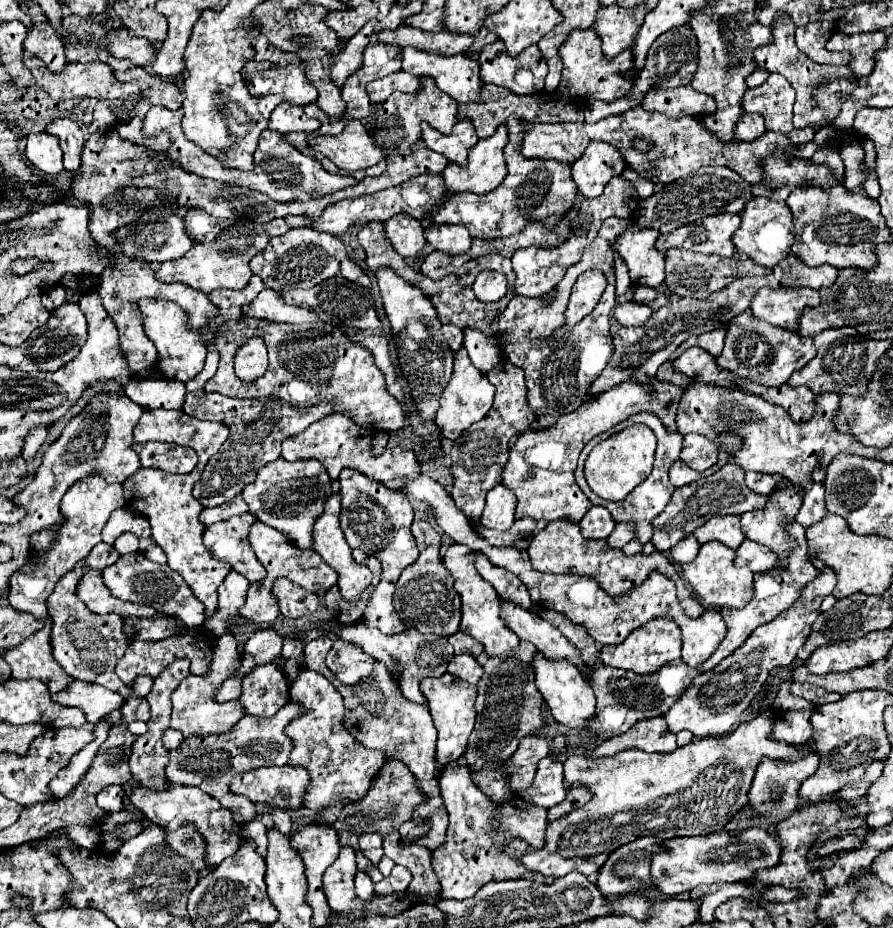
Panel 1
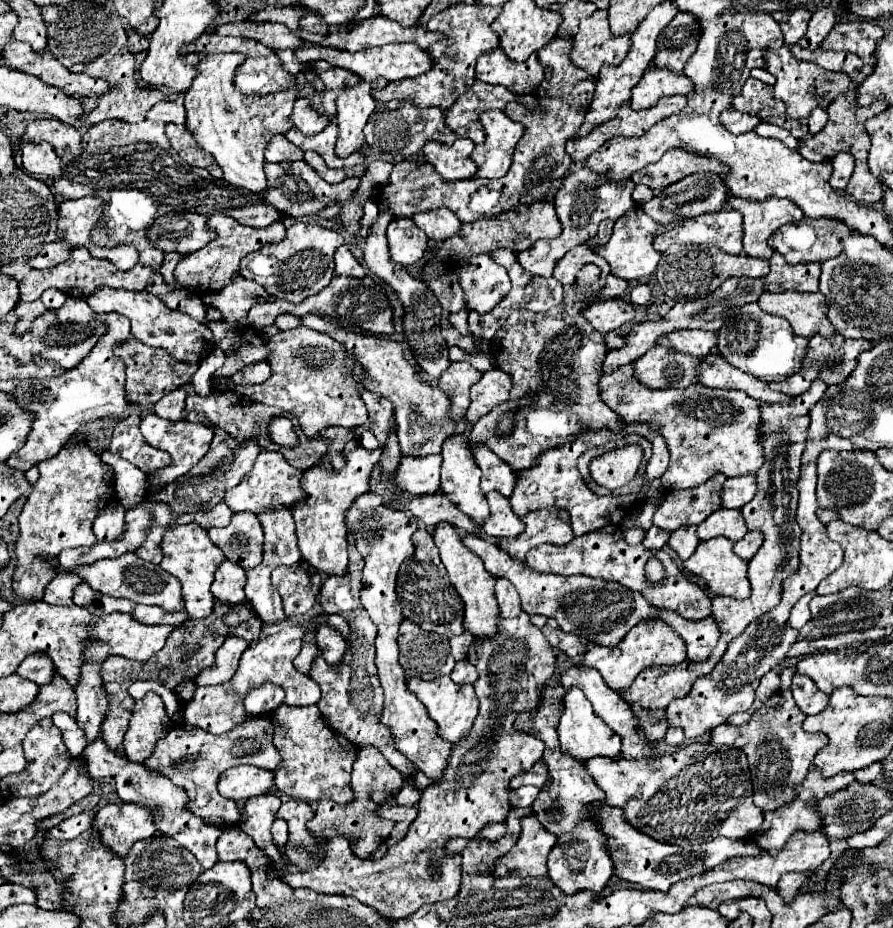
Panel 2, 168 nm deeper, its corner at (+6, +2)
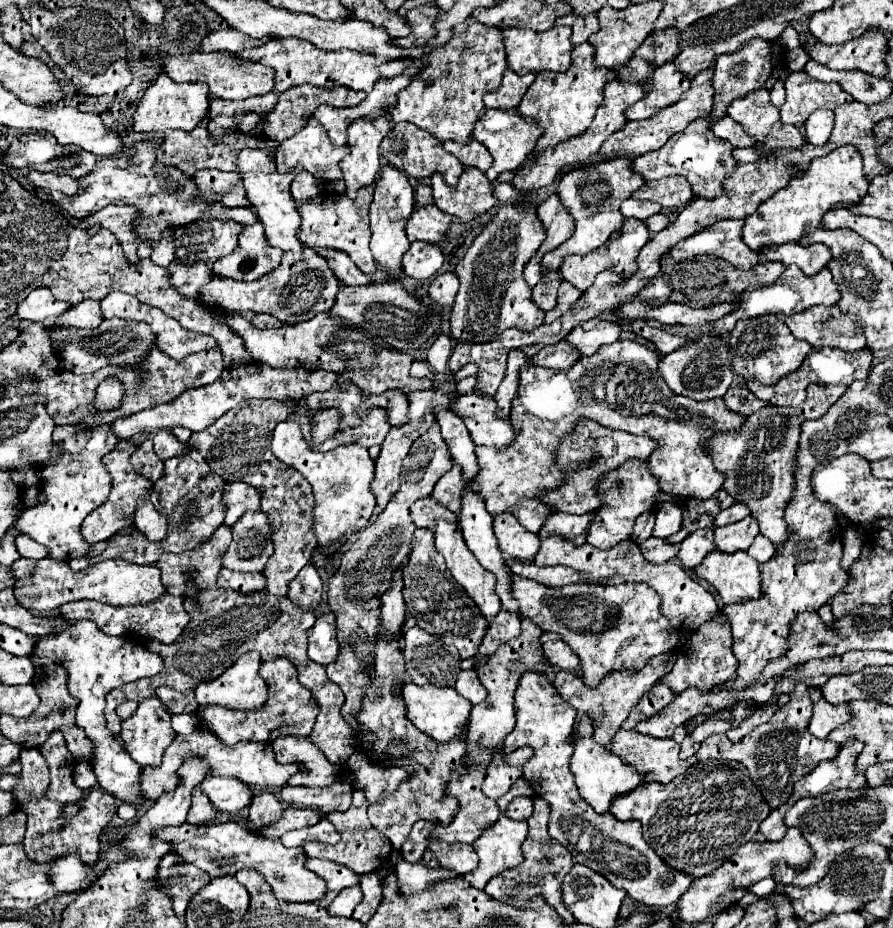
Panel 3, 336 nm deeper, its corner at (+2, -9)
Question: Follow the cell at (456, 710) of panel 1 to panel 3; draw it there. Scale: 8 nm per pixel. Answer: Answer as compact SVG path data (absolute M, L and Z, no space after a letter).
M406 684L402 688L402 696L406 700L406 708L408 708L408 720L424 734L428 734L430 738L438 740L438 742L446 742L450 738L454 738L456 734L460 734L466 724L468 724L468 716L472 710L472 704L462 698L454 688L440 688L434 684L424 684L424 686L416 686L416 684Z

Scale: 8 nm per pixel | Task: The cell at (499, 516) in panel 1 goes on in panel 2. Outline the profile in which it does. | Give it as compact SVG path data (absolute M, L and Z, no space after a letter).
M498 491L486 493L486 499L488 499L488 505L490 505L490 517L482 525L486 535L492 535L492 537L518 537L524 531L524 523L512 511L508 499Z

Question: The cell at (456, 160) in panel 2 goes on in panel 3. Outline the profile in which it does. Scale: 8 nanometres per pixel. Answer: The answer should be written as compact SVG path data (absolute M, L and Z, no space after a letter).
M466 168L456 188L446 186L438 174L430 178L430 184L434 190L434 204L460 222L476 220L498 202L494 198L494 184L490 184L478 168Z

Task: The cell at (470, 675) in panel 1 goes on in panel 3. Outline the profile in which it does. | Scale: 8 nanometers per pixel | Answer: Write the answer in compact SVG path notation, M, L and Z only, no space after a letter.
M462 670L458 674L458 680L456 680L454 688L460 696L470 700L472 704L480 704L482 700L486 700L486 688L480 684L480 680L476 676L476 670Z

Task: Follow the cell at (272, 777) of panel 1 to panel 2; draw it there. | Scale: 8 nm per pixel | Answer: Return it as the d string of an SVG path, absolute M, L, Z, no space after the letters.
M238 765L234 769L228 769L218 781L220 795L232 801L258 797L260 793L270 793L272 787L274 771L258 769L252 765Z

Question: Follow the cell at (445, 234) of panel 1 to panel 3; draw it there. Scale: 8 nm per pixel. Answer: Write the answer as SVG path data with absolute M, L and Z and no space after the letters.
M428 204L426 208L414 208L414 212L406 224L406 234L408 234L410 242L422 240L422 242L438 244L452 220L454 220L452 216L438 210L438 206L434 206L434 204Z

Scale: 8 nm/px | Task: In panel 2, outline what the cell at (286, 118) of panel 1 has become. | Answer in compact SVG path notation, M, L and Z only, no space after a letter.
M296 99L294 103L294 111L290 115L290 121L294 121L294 129L306 133L306 135L314 135L320 133L330 121L322 115L318 115L306 99Z

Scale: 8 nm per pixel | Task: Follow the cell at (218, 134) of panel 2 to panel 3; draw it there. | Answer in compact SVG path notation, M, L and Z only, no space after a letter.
M242 150L238 154L238 172L242 174L244 188L248 192L248 200L252 202L270 246L280 248L284 252L292 252L296 260L302 258L302 244L298 240L298 224L300 214L290 194L290 184L294 182L295 176L302 171L302 165L297 164L295 171L288 174L278 174L274 160L264 150Z

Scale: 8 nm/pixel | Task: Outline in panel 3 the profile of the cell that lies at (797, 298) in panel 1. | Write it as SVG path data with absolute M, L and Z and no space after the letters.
M814 306L810 310L804 310L800 314L794 316L784 316L778 314L778 318L790 328L790 332L798 338L804 340L808 344L812 344L812 348L840 348L846 352L858 352L862 348L866 348L866 338L862 336L862 326L858 326L858 318L856 316L848 316L844 314L838 306Z

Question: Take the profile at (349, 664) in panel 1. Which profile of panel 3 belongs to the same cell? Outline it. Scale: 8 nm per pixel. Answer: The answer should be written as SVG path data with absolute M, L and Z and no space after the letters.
M324 612L322 616L318 616L314 626L306 634L308 634L308 658L322 666L332 664L338 656L334 612Z

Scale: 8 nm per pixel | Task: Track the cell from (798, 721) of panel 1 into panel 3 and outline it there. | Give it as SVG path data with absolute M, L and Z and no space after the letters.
M798 684L790 698L792 700L786 706L782 706L766 724L752 730L744 740L732 744L724 734L714 734L704 740L700 750L696 752L698 760L726 758L744 764L756 788L760 788L760 792L766 796L770 808L782 806L788 800L792 786L802 776L806 776L806 772L814 770L822 760L832 760L840 752L840 744L834 744L832 740L820 740L808 730L812 716L810 688L806 684Z

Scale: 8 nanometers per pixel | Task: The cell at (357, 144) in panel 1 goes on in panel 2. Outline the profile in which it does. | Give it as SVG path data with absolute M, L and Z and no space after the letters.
M330 123L318 135L302 135L298 129L290 129L286 133L286 139L290 143L294 143L296 147L300 147L302 151L316 151L326 161L326 165L332 169L352 169L356 165L366 165L366 157L362 151L352 153L350 157L338 157L334 153L336 135L338 135L338 127L334 123Z

